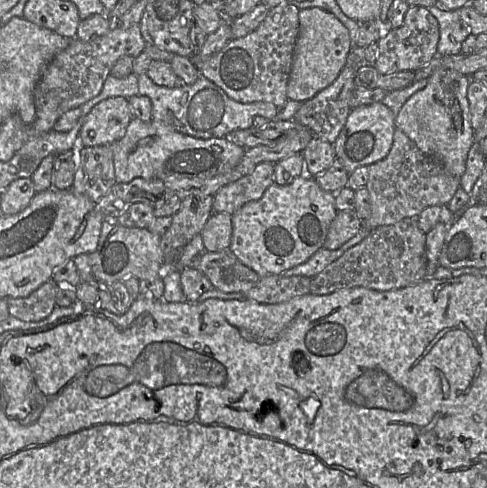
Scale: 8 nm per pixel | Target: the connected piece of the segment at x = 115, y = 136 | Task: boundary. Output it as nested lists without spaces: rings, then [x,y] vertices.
[[[127,98],[102,100],[86,116],[78,135],[78,147],[113,144],[125,135],[132,118]]]

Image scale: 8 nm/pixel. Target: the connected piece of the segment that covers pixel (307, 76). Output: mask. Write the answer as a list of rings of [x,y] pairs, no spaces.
[[[318,7],[300,10],[299,33],[287,84],[287,98],[305,102],[328,87],[344,68],[349,52],[349,31],[334,14]]]

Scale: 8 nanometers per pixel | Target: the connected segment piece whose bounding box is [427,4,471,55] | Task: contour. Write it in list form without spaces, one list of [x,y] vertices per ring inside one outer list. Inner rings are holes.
[[[438,4],[429,8],[439,24],[438,55],[458,55],[464,40],[471,34],[468,26],[454,10],[444,10]]]

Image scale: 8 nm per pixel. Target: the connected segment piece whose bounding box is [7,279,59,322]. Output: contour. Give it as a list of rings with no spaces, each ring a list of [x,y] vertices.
[[[50,279],[27,297],[7,298],[9,314],[25,322],[45,319],[56,306],[58,285]]]

